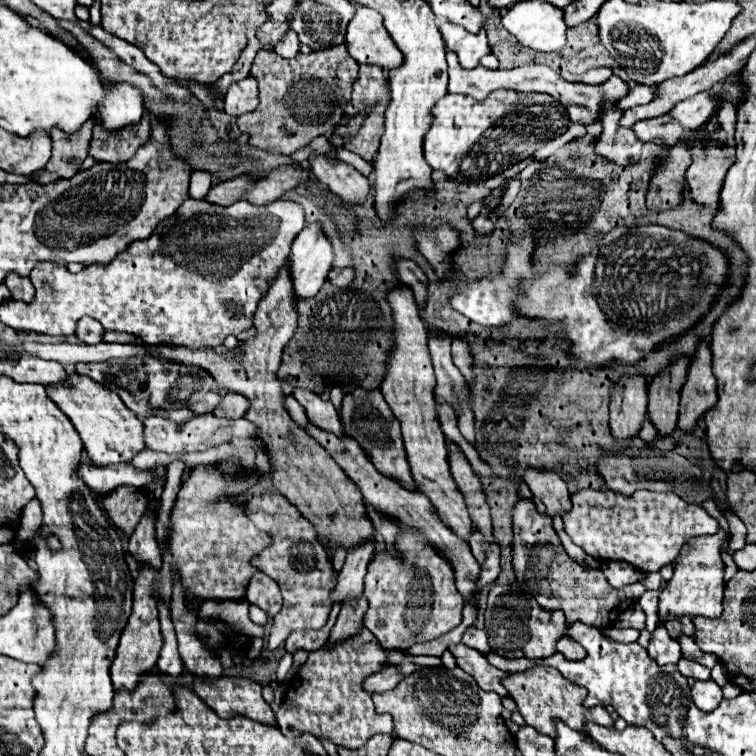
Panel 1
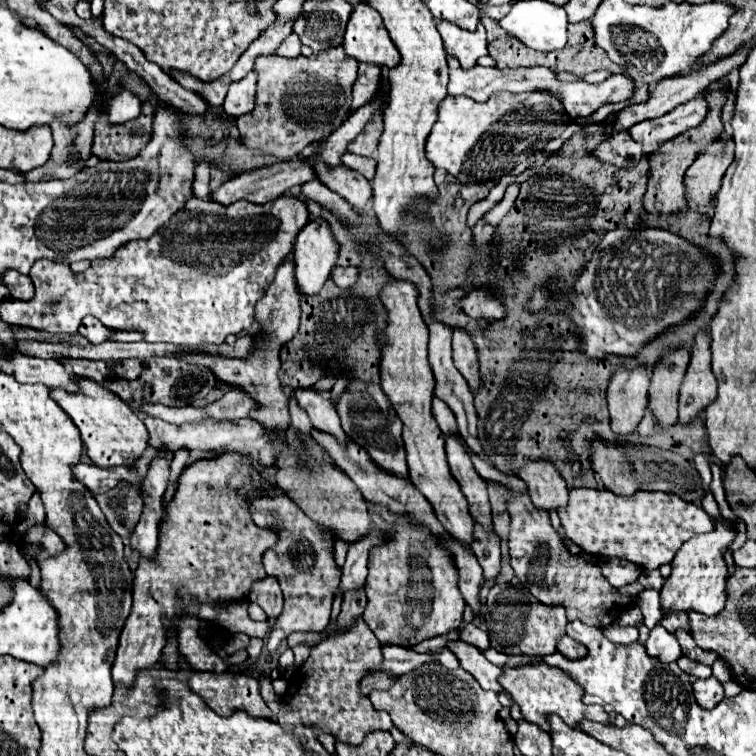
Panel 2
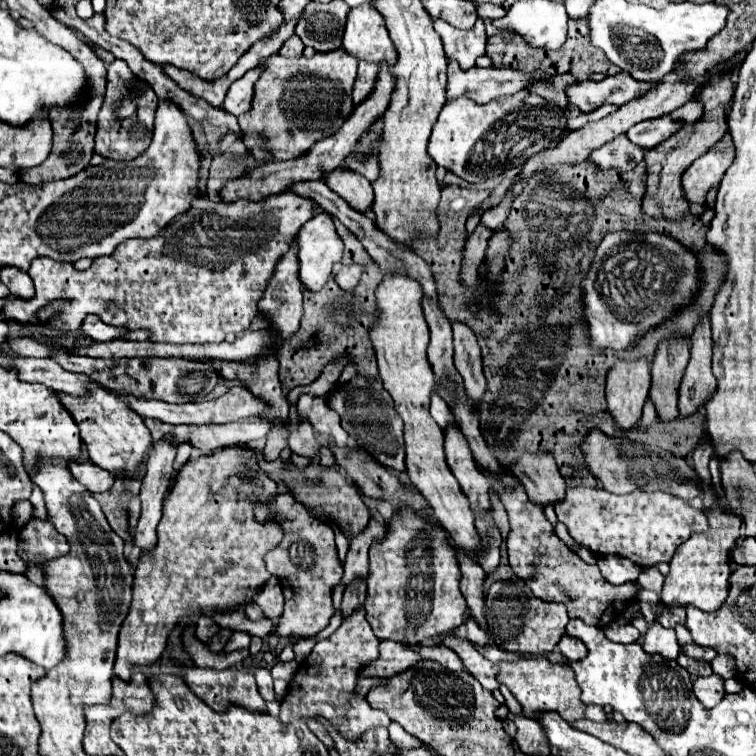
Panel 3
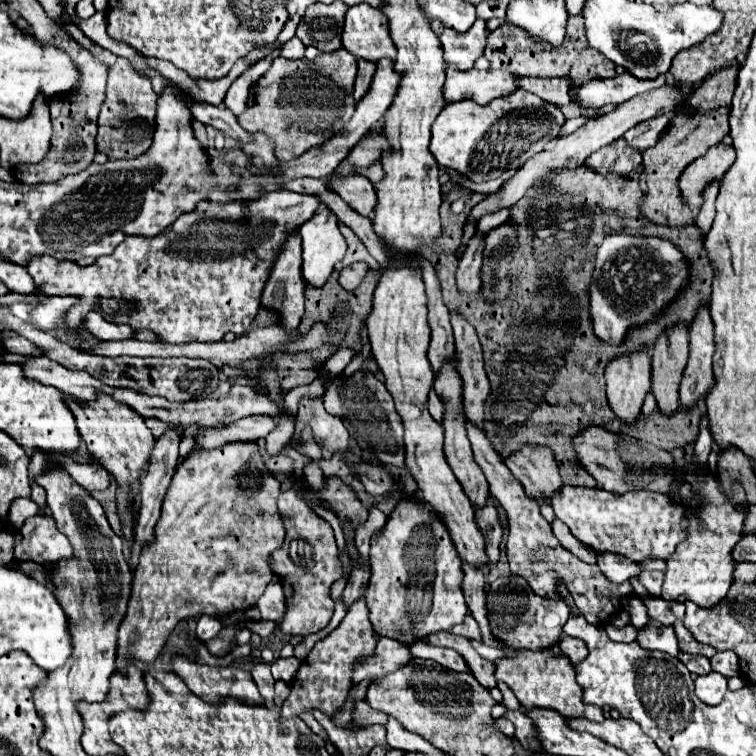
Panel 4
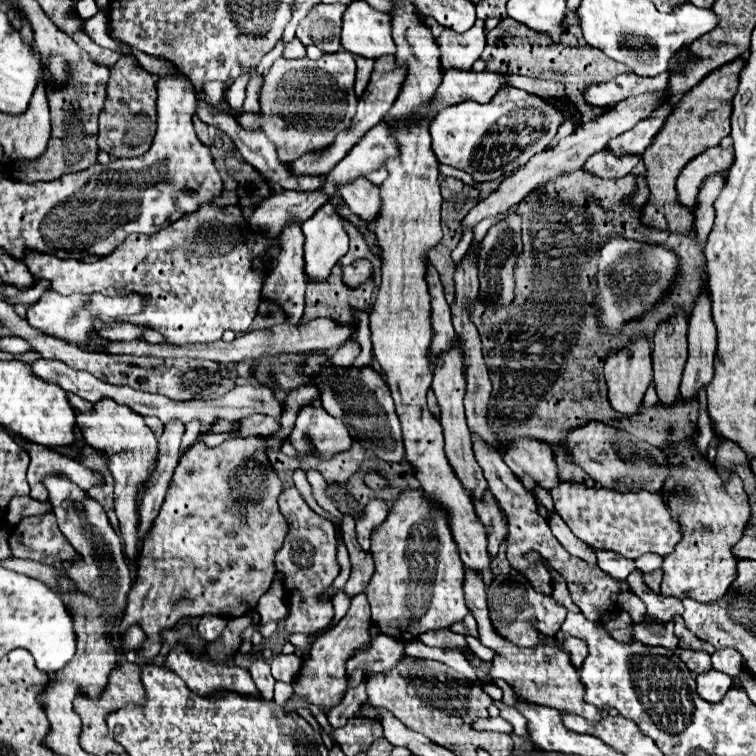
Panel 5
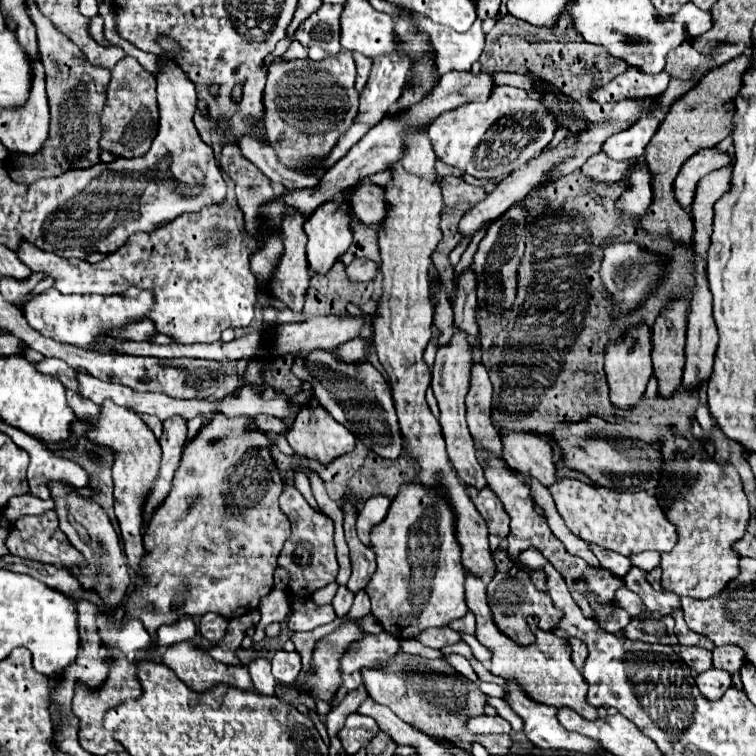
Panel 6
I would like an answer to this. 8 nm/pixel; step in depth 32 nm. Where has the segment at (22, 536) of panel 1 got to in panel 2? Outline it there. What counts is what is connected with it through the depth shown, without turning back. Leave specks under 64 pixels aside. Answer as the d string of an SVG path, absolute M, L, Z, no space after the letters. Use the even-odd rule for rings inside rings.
M36 492L30 502L28 502L28 514L26 514L26 522L24 522L24 528L30 528L30 524L36 524L36 522L44 522L44 504L40 500L40 494Z

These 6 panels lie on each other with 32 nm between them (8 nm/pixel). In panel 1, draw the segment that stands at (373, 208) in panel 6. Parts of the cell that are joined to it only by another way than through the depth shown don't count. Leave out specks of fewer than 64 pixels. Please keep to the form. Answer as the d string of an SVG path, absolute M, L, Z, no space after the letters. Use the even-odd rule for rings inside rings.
M312 156L310 170L316 180L326 184L330 192L338 194L352 206L362 206L370 194L368 178L344 162L330 162L324 156Z

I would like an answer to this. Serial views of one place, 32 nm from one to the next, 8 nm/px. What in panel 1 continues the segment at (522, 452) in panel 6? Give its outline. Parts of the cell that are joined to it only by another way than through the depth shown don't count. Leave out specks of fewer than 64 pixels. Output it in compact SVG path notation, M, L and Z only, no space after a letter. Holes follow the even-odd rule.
M528 466L522 478L528 484L532 492L532 502L540 512L554 516L570 508L570 492L566 482L558 476L558 472L550 468Z

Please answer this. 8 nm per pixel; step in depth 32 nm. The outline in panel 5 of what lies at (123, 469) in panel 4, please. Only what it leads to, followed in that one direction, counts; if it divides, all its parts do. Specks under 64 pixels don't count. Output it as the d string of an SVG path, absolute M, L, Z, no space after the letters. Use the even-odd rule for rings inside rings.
M104 398L96 404L94 412L88 414L76 414L76 424L82 428L84 440L96 448L108 454L110 458L110 472L114 476L114 504L116 504L116 516L120 520L120 532L126 544L126 556L130 562L136 562L140 558L140 516L138 516L138 498L140 492L146 488L146 482L156 470L158 462L158 442L152 434L152 430L144 424L142 416L134 410L114 404L114 400Z

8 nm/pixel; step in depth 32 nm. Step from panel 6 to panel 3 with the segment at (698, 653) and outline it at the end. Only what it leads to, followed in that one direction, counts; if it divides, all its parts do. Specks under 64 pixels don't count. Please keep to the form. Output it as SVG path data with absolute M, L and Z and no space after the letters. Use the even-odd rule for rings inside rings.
M684 654L678 656L678 664L684 666L690 674L696 674L696 676L708 676L708 674L712 674L712 668L710 668L708 662L704 662L704 660L692 660L690 656L684 656Z

